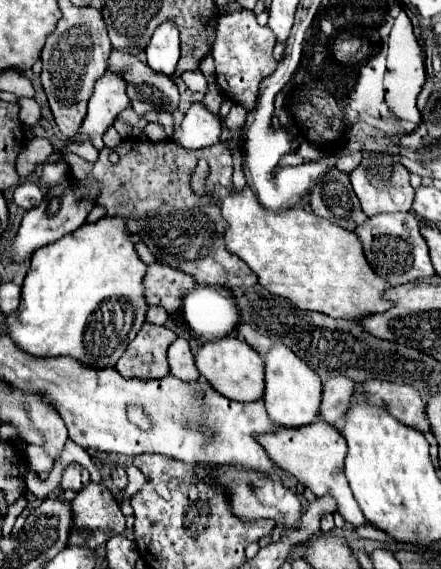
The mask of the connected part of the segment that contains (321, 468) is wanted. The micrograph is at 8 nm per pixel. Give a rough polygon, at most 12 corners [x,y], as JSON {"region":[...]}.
{"region":[[318,420],[258,436],[354,528],[370,524],[344,478],[346,442]]}

